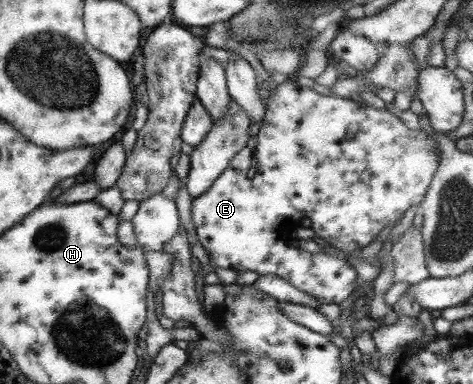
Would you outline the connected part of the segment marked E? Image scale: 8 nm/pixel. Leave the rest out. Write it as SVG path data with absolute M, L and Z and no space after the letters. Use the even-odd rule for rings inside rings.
M293 78L276 85L274 94L269 96L260 124L257 130L258 132L256 131L255 133L257 140L255 151L253 152L247 147L242 148L240 152L237 152L232 157L232 160L230 160L228 166L219 174L218 178L212 182L212 186L191 200L191 221L194 225L194 232L200 242L200 246L207 252L208 258L214 266L230 268L230 270L234 271L252 270L252 272L256 272L258 275L276 274L276 276L280 276L280 278L286 280L294 288L301 290L304 294L308 294L308 296L316 298L320 305L338 305L348 294L352 294L354 290L357 274L353 266L344 255L329 255L326 253L311 254L300 249L298 246L293 246L289 243L289 239L292 238L291 229L298 225L302 219L309 218L311 220L310 228L315 232L315 236L323 238L331 246L344 251L357 250L368 246L377 238L376 235L378 232L384 230L386 226L390 226L393 222L396 222L408 210L408 207L420 203L424 198L425 192L432 181L432 176L441 159L437 144L430 134L421 130L408 129L402 120L385 109L376 109L364 103L338 98L334 95L320 95L312 91L309 87L299 86ZM252 157L257 160L257 169L253 178L248 180L246 178L246 172L248 172L248 168L252 164Z

